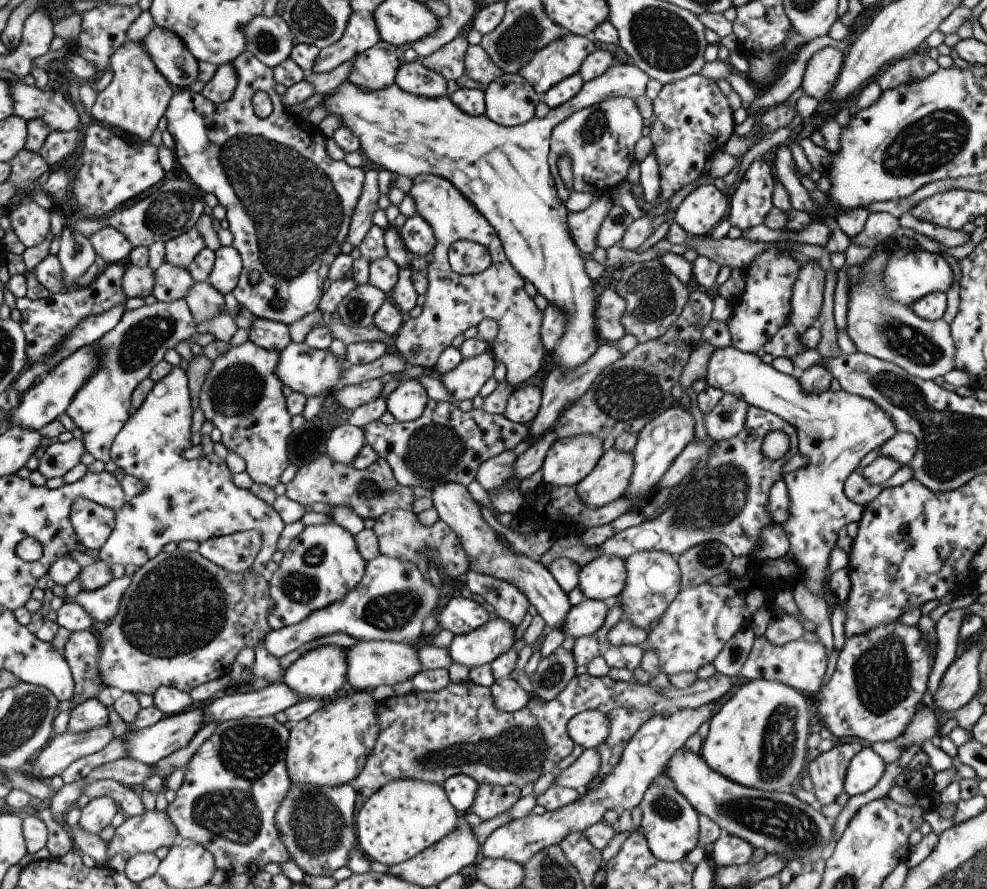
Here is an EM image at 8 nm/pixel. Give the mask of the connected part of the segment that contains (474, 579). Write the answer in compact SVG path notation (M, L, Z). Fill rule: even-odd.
M473 570L466 572L463 582L465 588L467 588L473 596L477 596L490 611L495 612L495 616L504 618L507 622L510 622L514 626L514 630L516 626L519 626L523 615L527 611L529 602L516 586L504 580L496 579L495 577Z

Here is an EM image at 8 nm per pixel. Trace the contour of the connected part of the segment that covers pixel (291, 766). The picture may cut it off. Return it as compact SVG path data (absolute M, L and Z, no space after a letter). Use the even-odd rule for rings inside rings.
M352 690L348 695L339 695L326 700L325 705L301 719L288 731L284 754L286 773L290 784L336 787L353 784L372 750L378 735L376 706L379 701L371 697L371 692Z

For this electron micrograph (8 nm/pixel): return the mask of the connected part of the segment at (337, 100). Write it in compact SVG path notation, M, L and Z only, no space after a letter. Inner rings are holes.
M633 64L611 65L601 76L582 84L582 89L561 106L549 109L545 118L533 117L522 125L504 127L483 115L468 115L459 110L445 95L427 98L405 92L395 83L384 89L367 91L349 81L341 83L332 93L325 95L322 106L327 115L335 115L357 138L361 152L379 168L389 170L399 177L412 179L420 174L432 174L448 180L495 230L502 249L511 266L524 281L533 283L536 292L544 296L548 304L554 304L566 316L565 330L551 352L553 366L576 367L583 364L595 352L600 340L594 331L594 304L599 294L593 280L583 270L585 260L567 232L568 211L558 199L547 164L551 129L579 109L596 105L613 97L629 97L637 100L645 94L648 76Z

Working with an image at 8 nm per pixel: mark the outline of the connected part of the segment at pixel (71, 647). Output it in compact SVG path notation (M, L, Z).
M87 630L70 633L62 650L74 684L68 713L84 700L95 699L101 690L97 666L99 655L98 642L91 633Z

